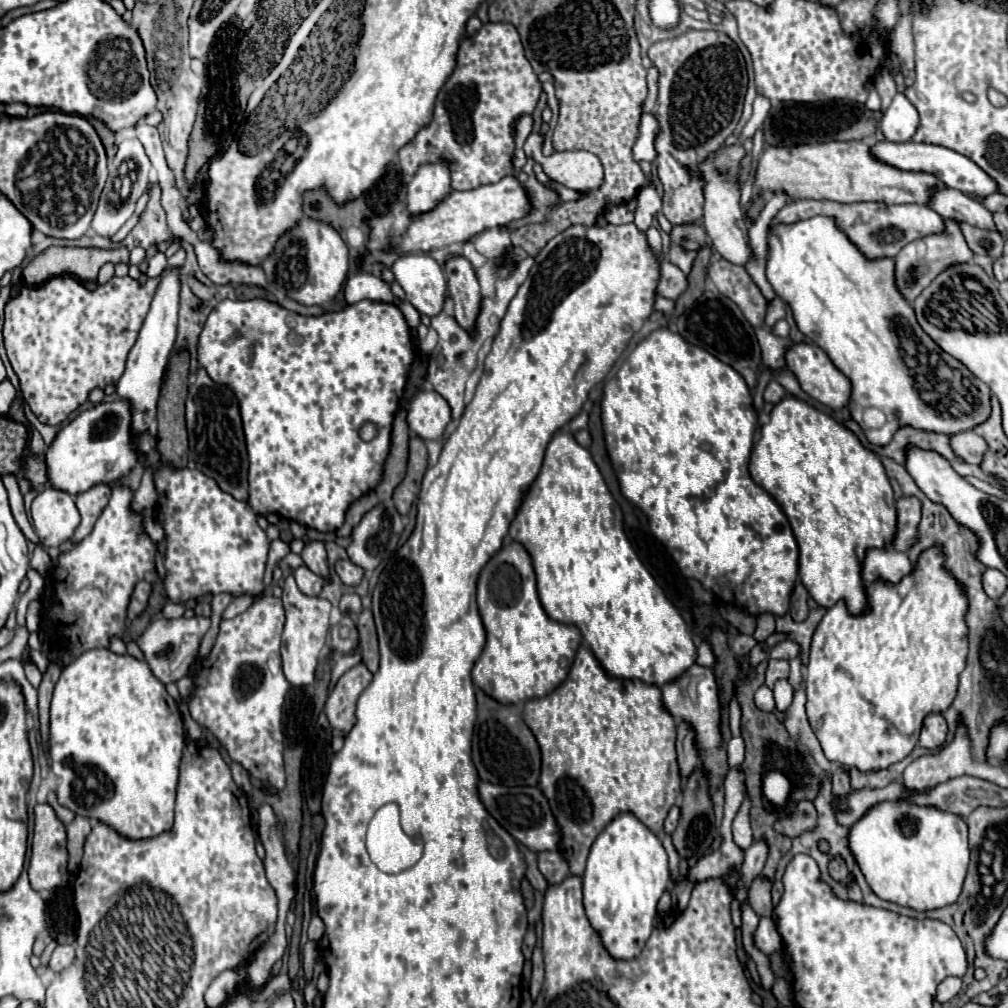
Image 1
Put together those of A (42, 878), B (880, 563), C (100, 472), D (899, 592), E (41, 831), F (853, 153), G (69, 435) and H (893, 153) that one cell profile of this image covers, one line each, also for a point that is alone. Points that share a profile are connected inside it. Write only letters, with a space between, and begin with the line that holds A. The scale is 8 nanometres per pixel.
A E
B
C G
D
F
H

